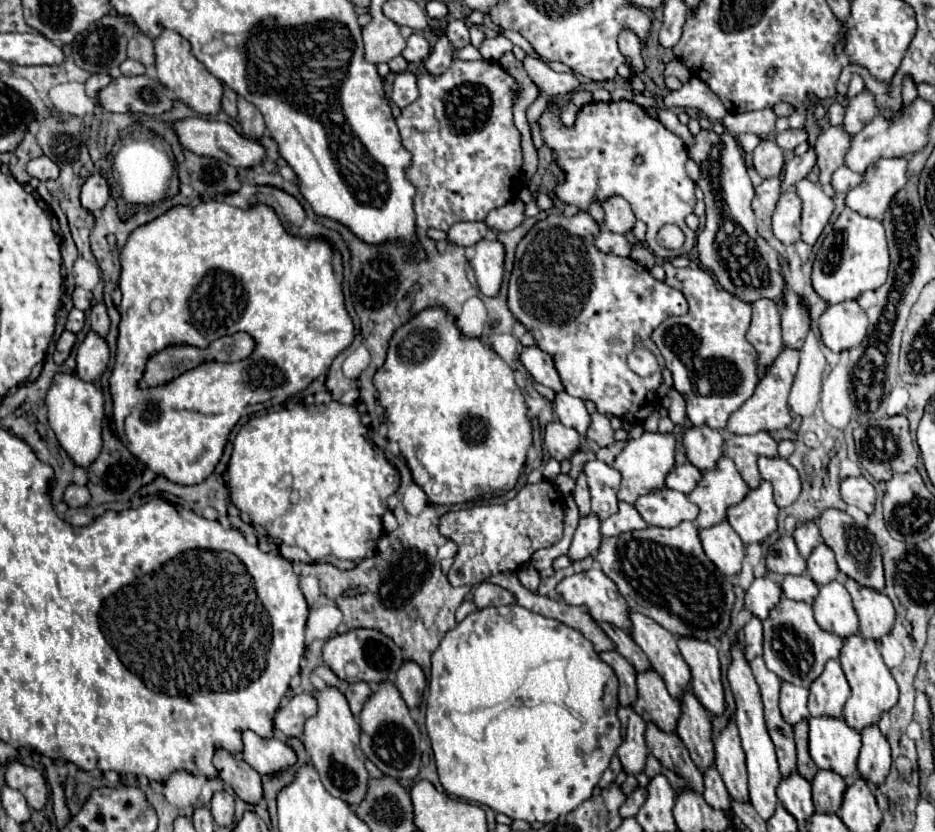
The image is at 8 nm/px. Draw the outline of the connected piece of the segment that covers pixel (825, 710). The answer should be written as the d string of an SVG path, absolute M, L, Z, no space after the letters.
M828 661L824 673L810 685L808 711L812 717L842 717L850 685L838 661Z

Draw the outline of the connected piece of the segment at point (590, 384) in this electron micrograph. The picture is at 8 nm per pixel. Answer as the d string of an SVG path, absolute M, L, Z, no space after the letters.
M578 211L572 217L554 213L538 221L516 249L514 271L508 289L508 307L516 321L520 321L532 333L536 345L554 359L564 389L572 397L592 401L602 415L616 415L622 421L636 425L644 423L660 407L656 391L662 385L664 359L656 349L660 369L650 377L636 375L628 367L626 359L634 351L638 339L642 343L654 343L652 331L670 315L686 315L688 301L682 291L656 281L638 261L598 251L594 245L598 233L600 225L588 211Z

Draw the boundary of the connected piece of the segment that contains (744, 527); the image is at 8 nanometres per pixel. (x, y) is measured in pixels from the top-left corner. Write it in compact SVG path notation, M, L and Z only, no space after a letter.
M762 481L760 487L752 489L740 505L734 505L728 511L728 523L746 545L764 543L778 527L776 519L778 507L768 481Z

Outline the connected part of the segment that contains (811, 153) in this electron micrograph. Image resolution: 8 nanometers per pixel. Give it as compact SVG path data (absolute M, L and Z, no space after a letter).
M810 147L804 155L792 157L786 167L784 167L784 181L782 181L782 189L792 187L796 181L804 179L816 165L816 151L814 147Z

